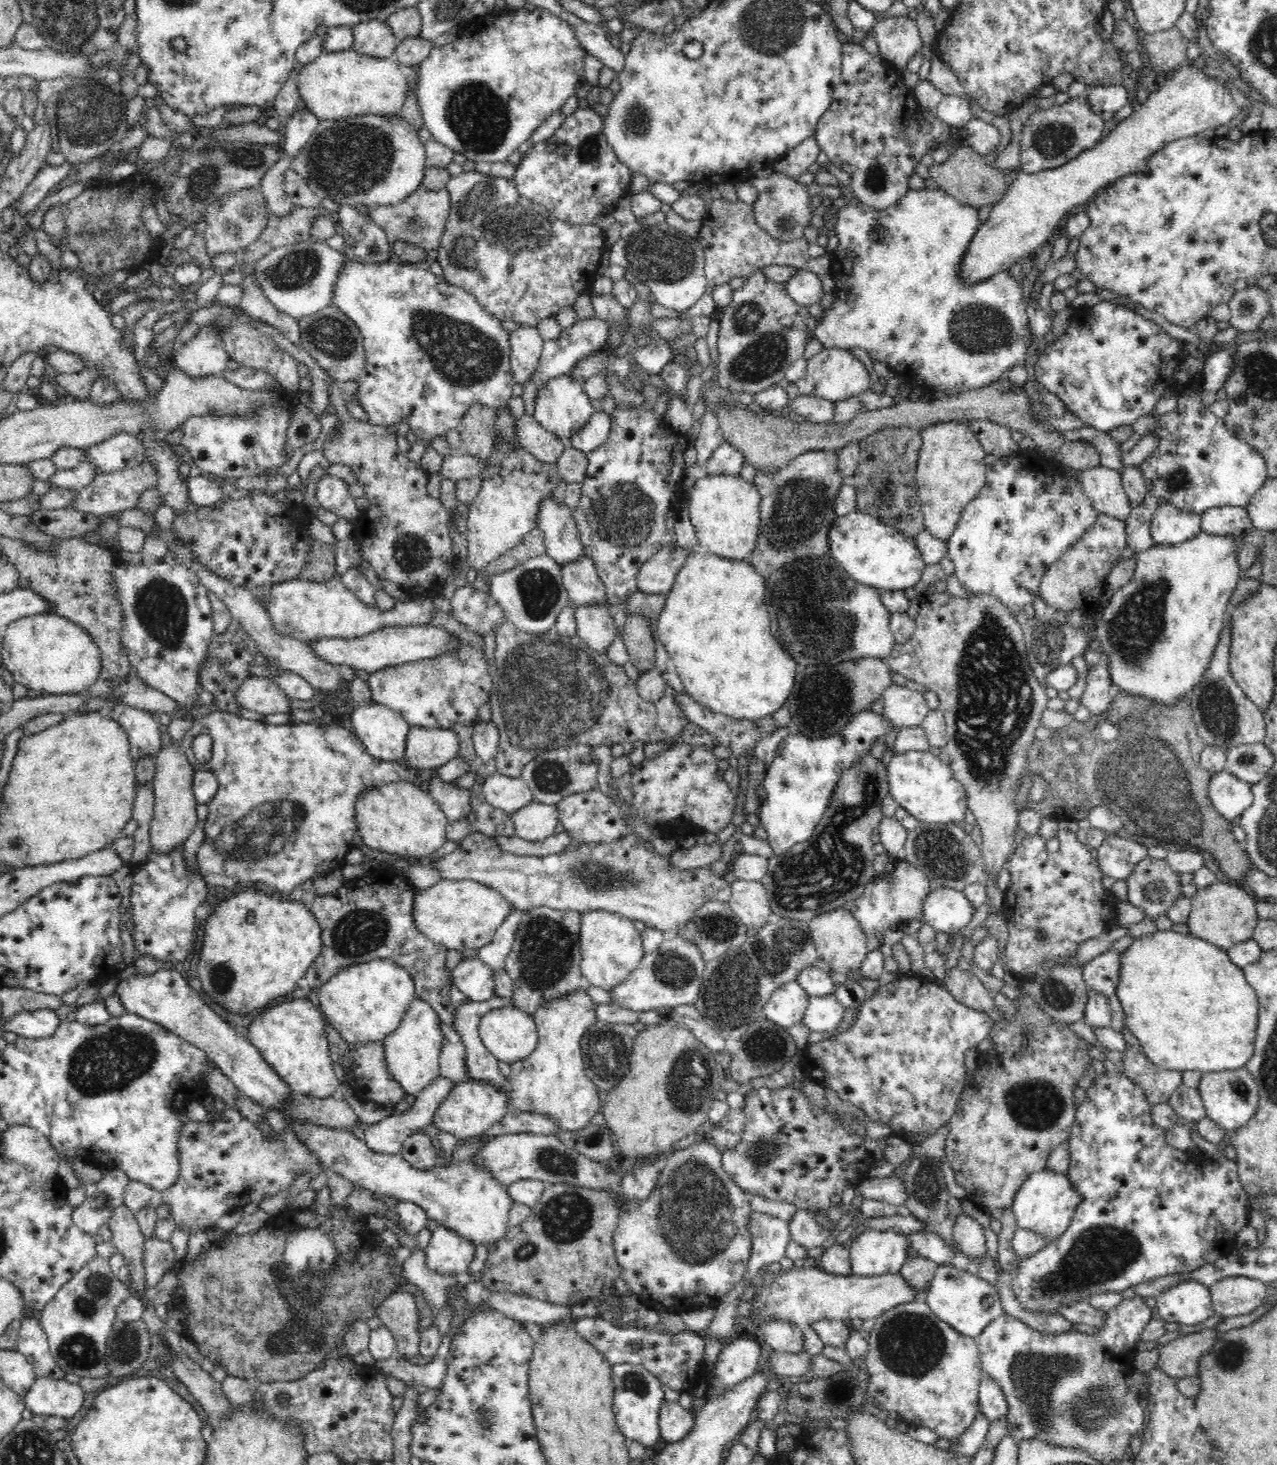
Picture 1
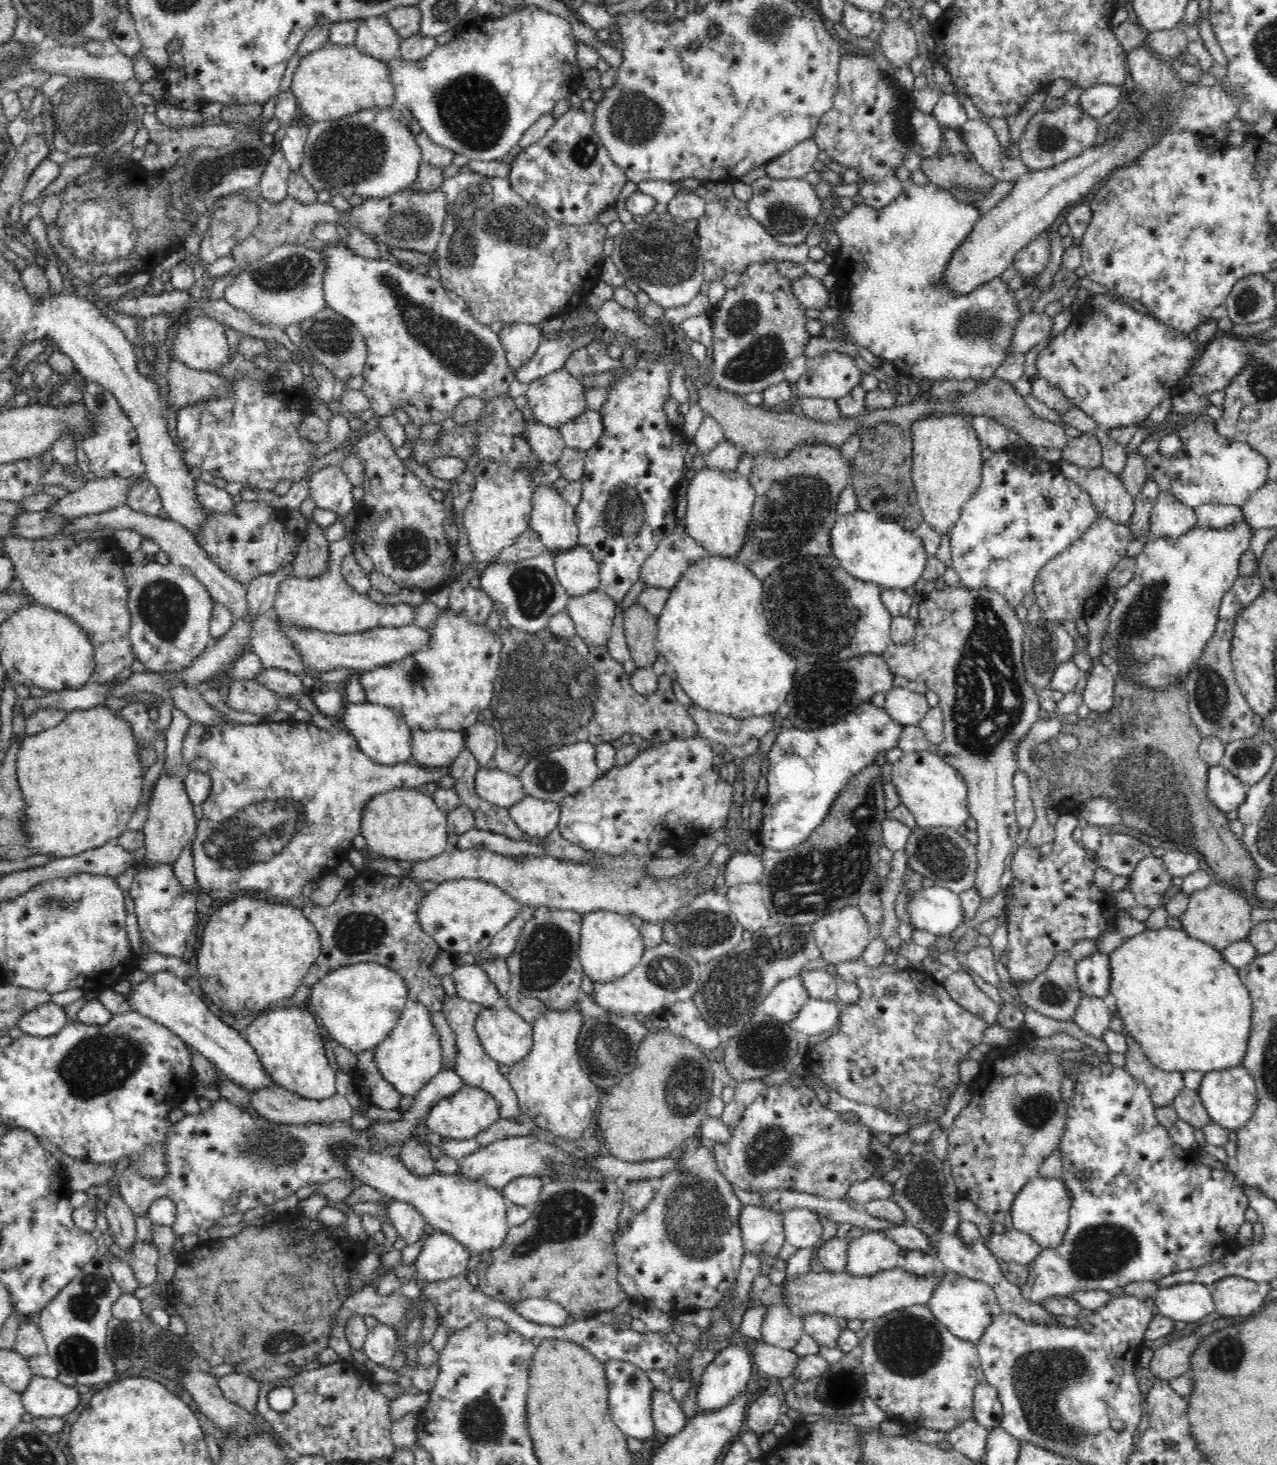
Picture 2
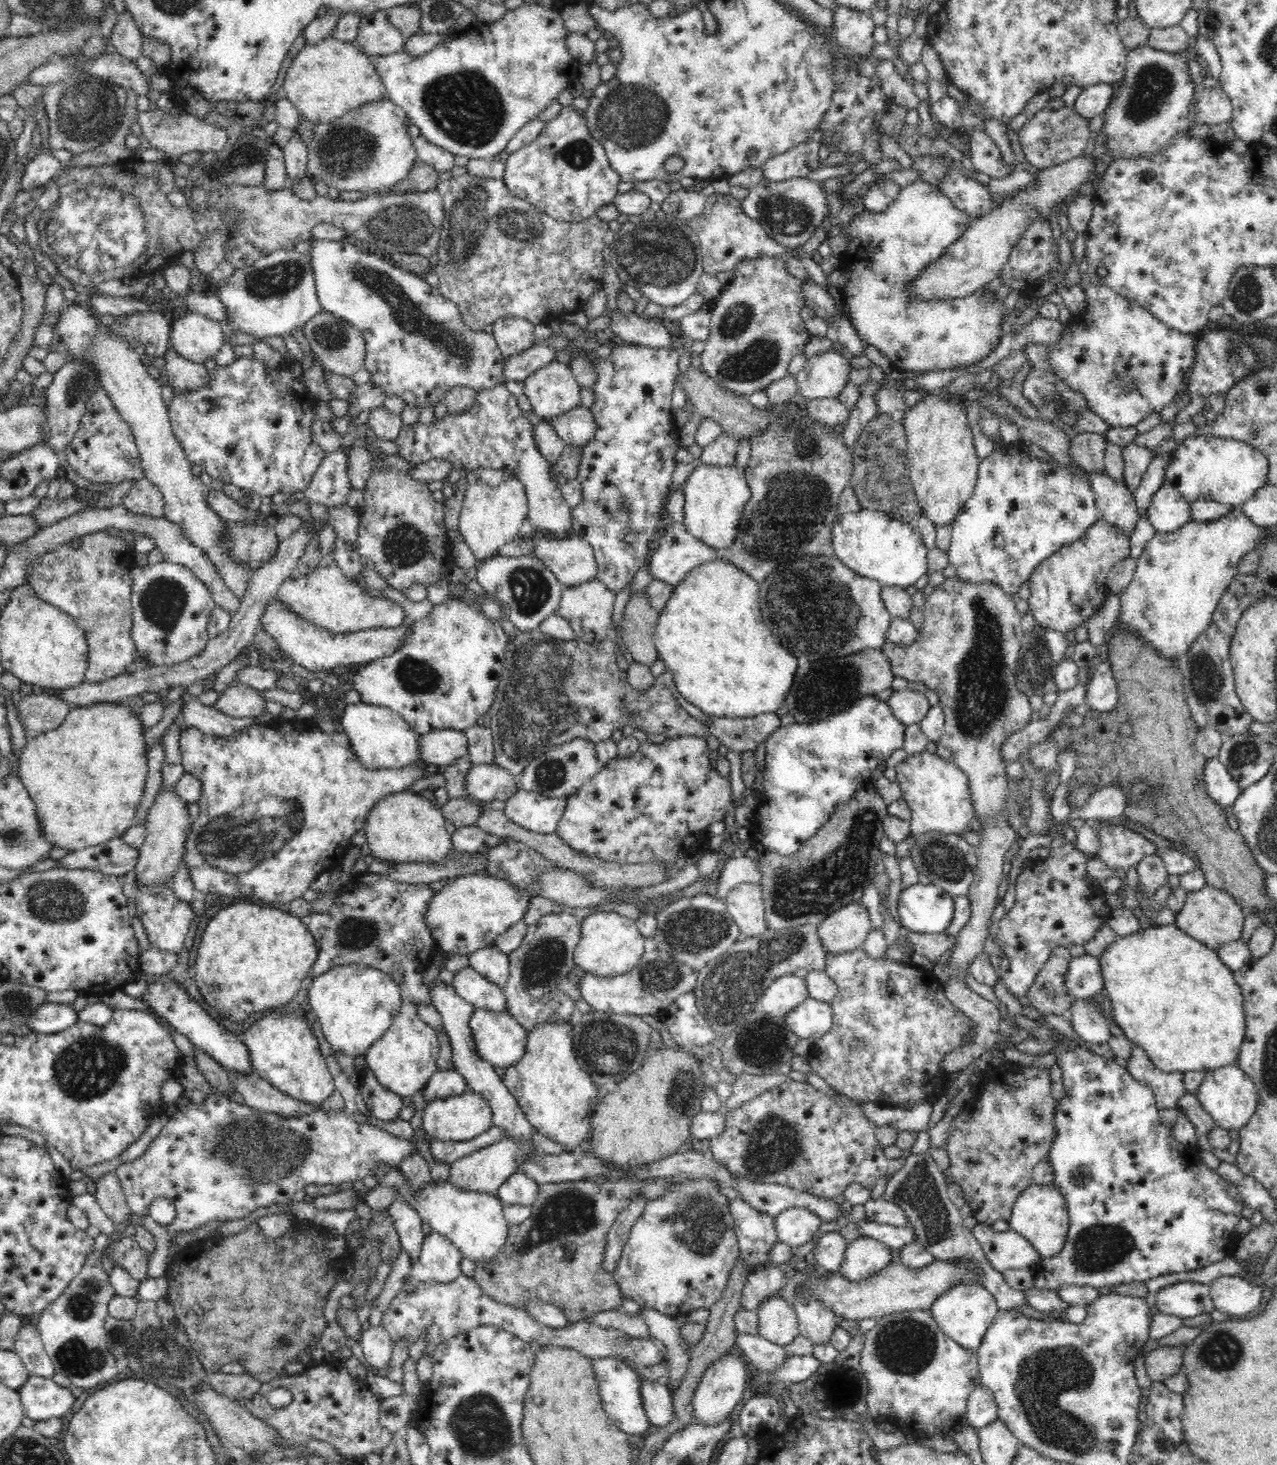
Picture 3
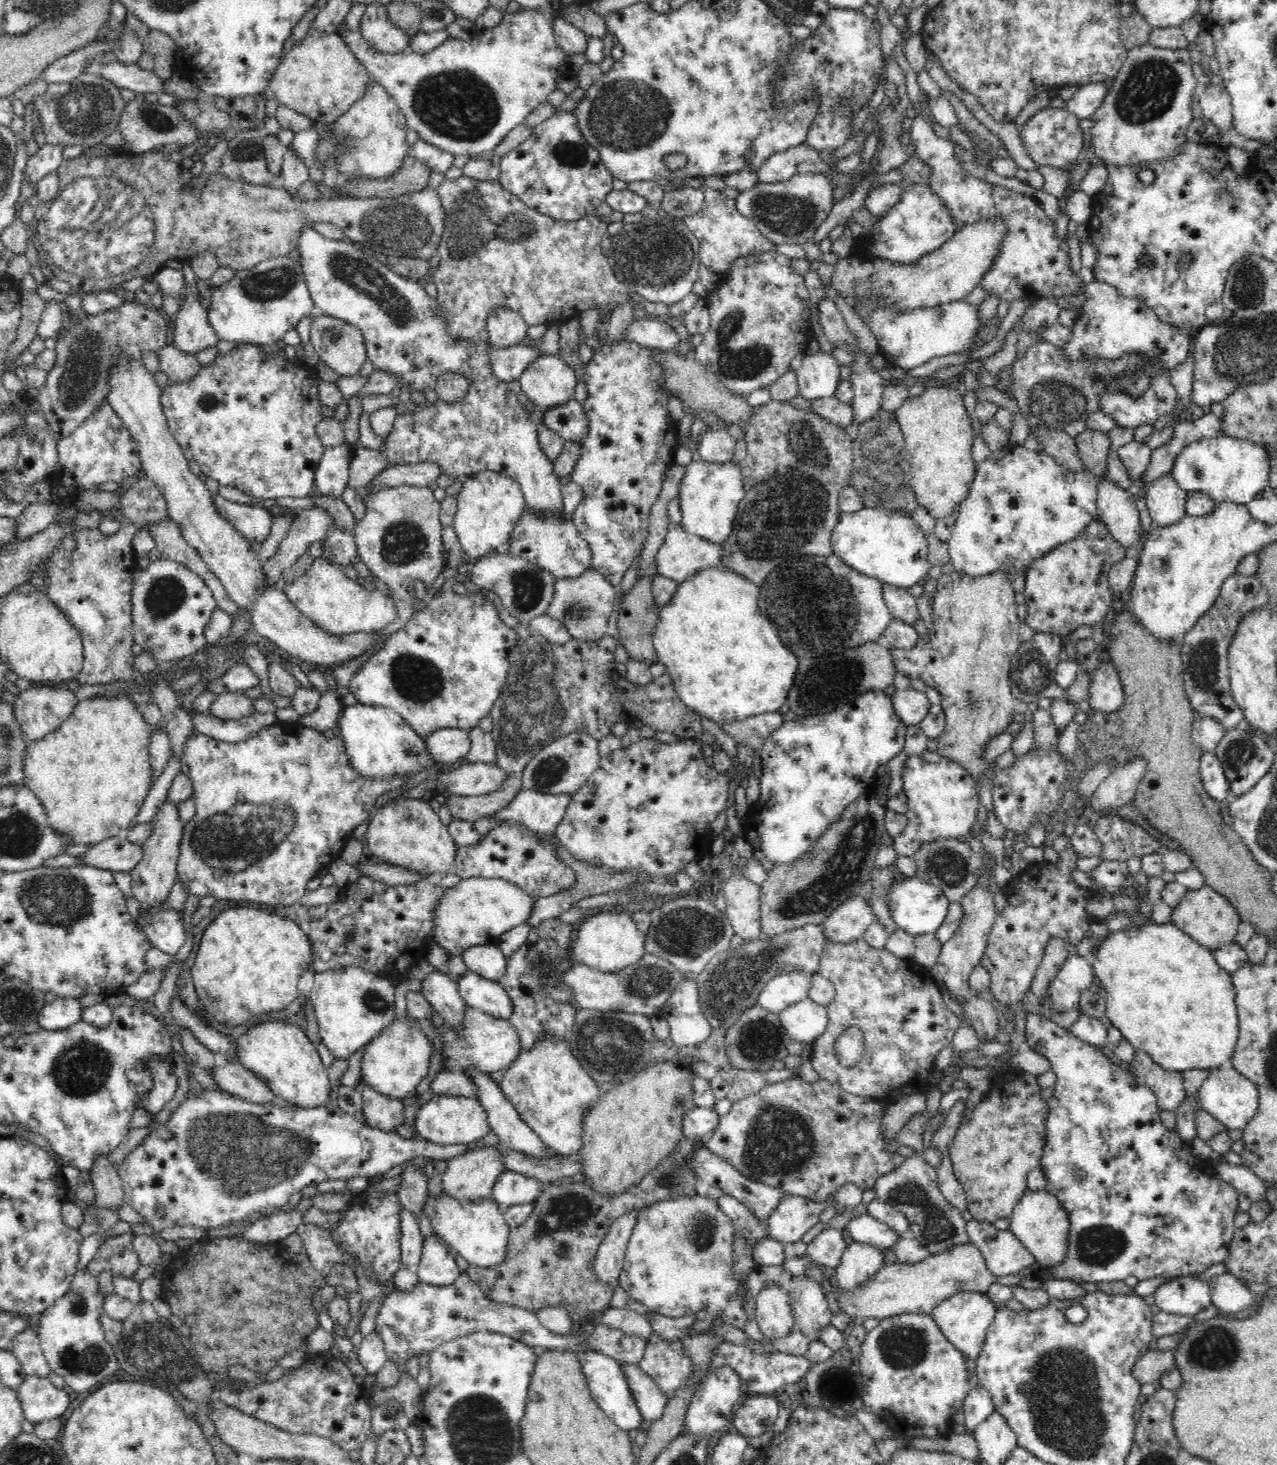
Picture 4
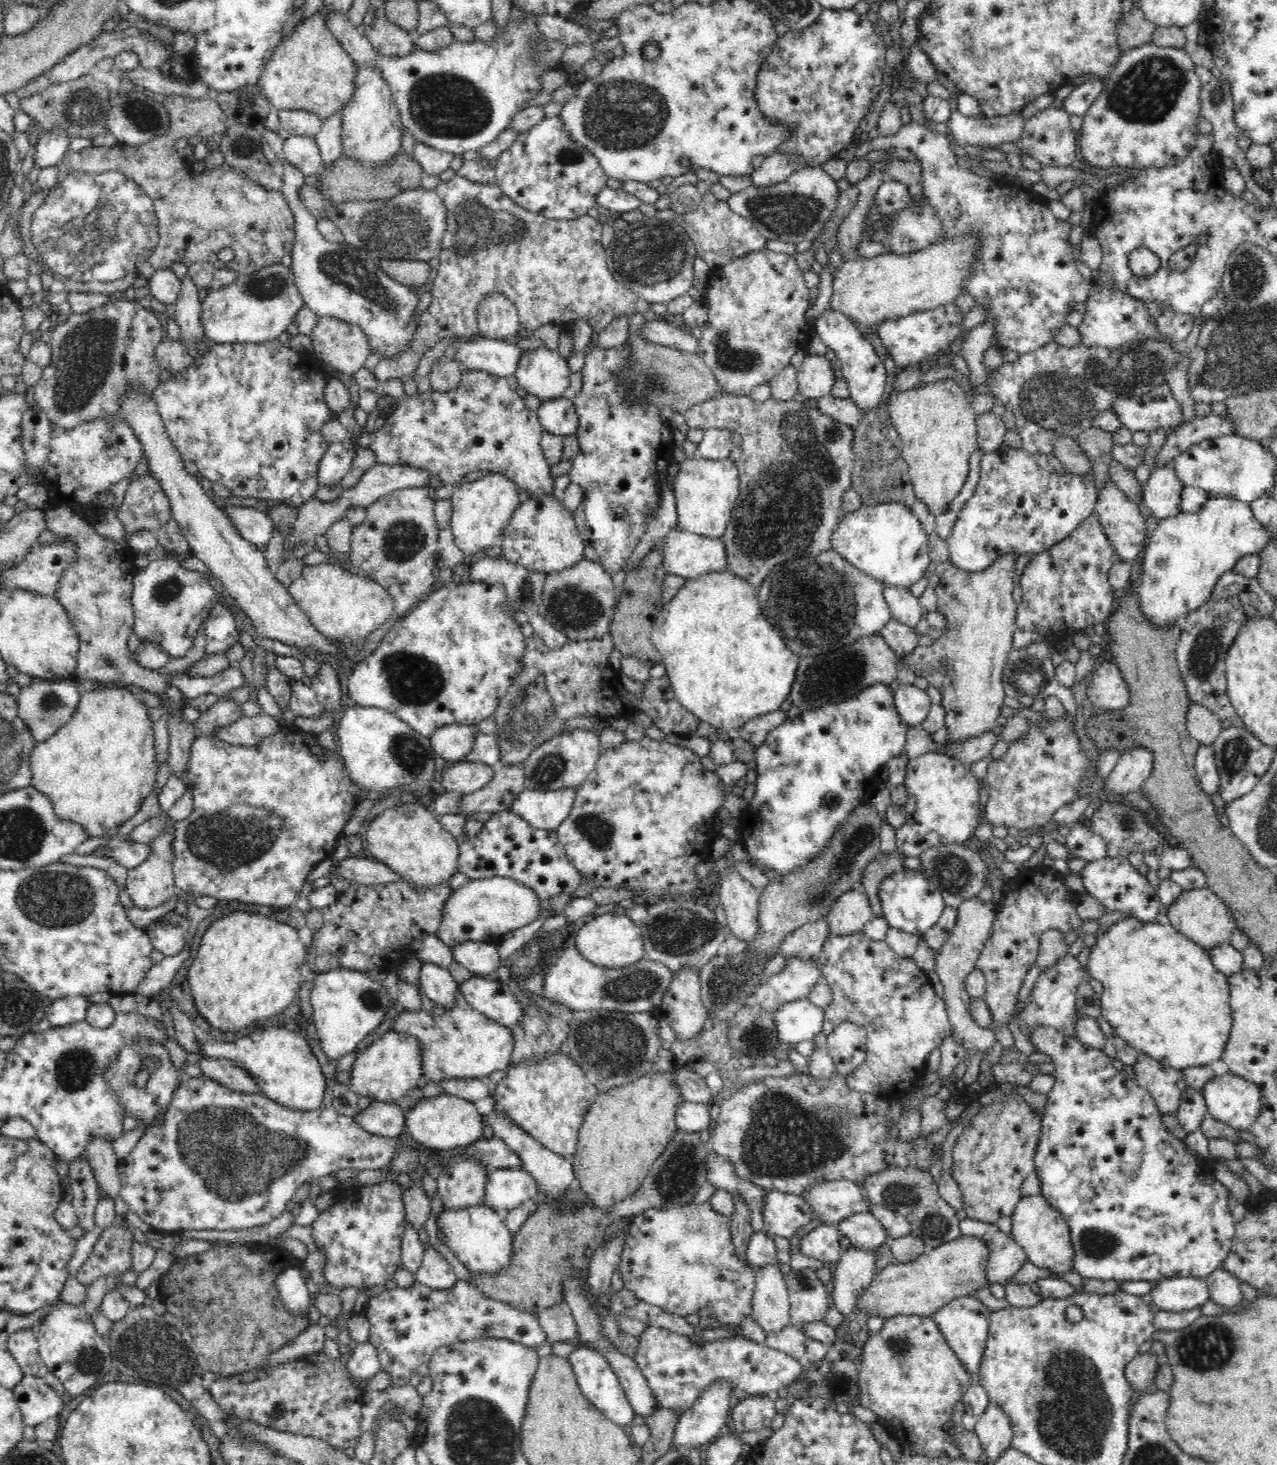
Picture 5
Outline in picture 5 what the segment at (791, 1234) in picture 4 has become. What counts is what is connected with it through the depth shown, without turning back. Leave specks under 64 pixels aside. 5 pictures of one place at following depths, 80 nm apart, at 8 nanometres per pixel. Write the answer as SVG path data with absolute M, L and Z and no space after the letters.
M777 1189L767 1190L761 1210L764 1231L787 1239L798 1234L798 1228L812 1220L812 1211L800 1195L779 1192Z

